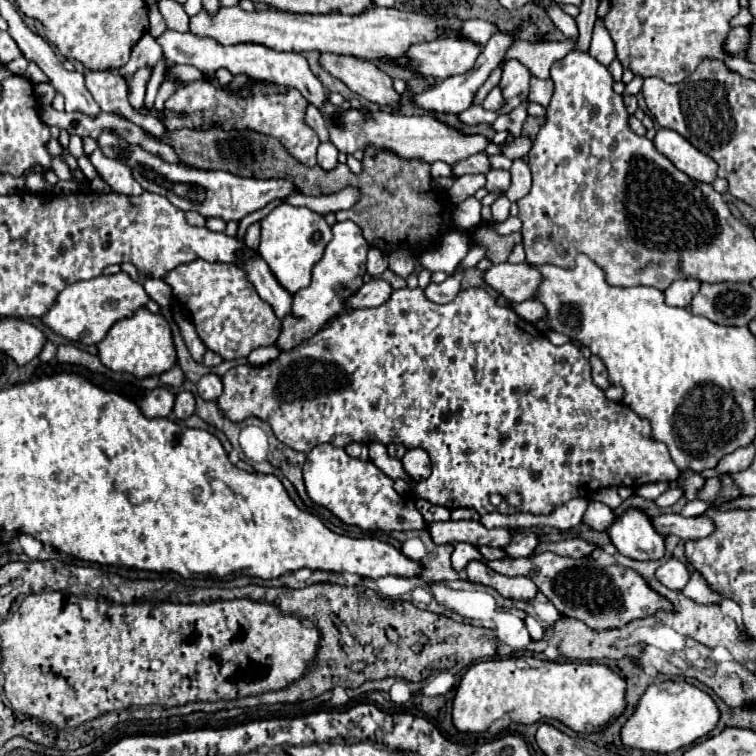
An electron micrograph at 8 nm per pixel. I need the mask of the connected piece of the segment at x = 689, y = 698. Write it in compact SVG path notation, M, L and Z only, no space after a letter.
M660 681L646 689L634 715L622 727L622 743L644 751L670 753L712 733L718 725L718 719L720 711L716 701L706 691L686 681Z

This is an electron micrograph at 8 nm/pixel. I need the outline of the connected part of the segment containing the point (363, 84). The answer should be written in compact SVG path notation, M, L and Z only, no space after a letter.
M320 53L318 63L324 71L348 85L350 91L378 105L396 105L398 93L392 87L392 79L380 71L374 63L362 61L350 55Z

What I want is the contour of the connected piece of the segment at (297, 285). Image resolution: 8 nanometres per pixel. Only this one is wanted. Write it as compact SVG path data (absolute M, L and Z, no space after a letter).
M282 203L260 221L260 227L262 233L260 233L258 253L260 257L264 257L264 261L268 263L274 277L280 281L280 285L288 289L288 293L292 295L298 289L308 287L312 277L310 271L316 265L316 261L320 261L324 247L332 239L332 231L326 225L324 217L306 207L292 207L288 203Z

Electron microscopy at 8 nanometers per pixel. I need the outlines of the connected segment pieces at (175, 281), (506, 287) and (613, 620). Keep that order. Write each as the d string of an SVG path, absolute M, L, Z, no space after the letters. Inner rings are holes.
M196 259L168 271L162 281L170 285L174 299L186 309L202 343L222 359L248 357L250 351L276 343L282 323L272 313L272 307L260 301L260 295L238 265ZM206 295L212 297L206 301Z
M498 263L492 269L486 271L484 281L494 287L500 295L504 295L508 301L522 303L536 297L536 289L540 287L542 273L528 263Z
M544 551L544 553L536 553L534 557L520 557L520 559L504 557L498 561L488 561L488 567L506 577L522 575L532 579L538 591L544 593L548 601L562 615L580 619L596 631L610 629L610 627L624 627L632 619L654 615L660 609L672 609L672 605L664 597L654 593L636 571L620 565L602 567L596 561L568 559L552 551Z

